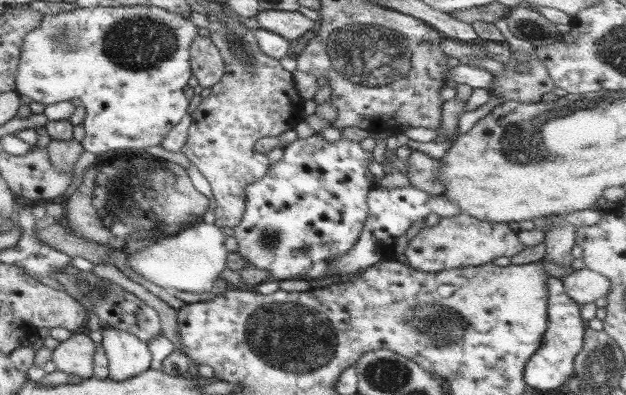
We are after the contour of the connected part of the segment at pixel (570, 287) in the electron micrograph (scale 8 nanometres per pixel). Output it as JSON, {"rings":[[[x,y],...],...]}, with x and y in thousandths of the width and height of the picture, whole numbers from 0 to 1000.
{"rings":[[[939,678],[917,684],[898,701],[896,711],[907,752],[925,775],[966,754],[974,729],[971,701]]]}

